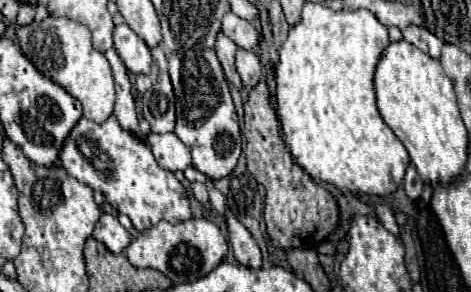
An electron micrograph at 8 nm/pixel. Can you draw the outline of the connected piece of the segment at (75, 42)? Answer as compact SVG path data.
M45 18L17 28L17 38L23 54L51 80L61 84L71 96L83 104L83 116L93 122L105 122L113 114L115 88L109 62L101 52L93 48L91 32L85 24L77 24L69 18Z

